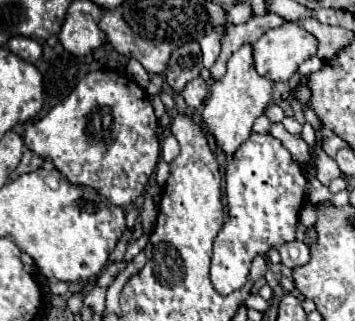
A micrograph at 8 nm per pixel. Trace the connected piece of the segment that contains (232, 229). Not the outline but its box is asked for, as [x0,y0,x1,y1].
[211,133,307,295]

